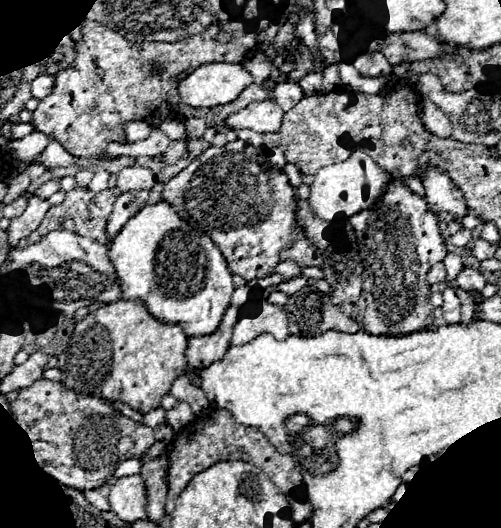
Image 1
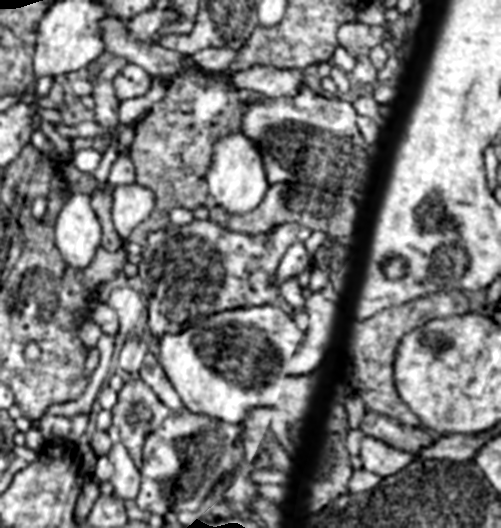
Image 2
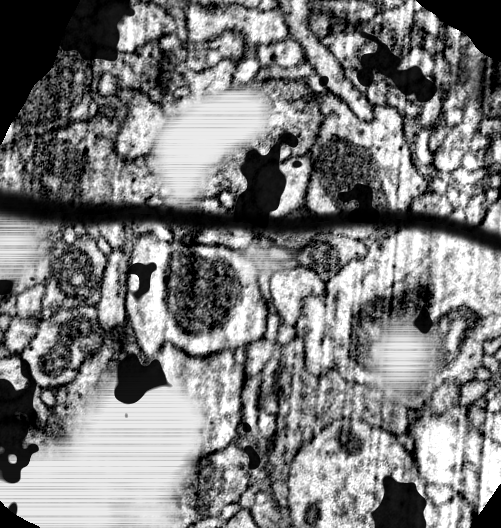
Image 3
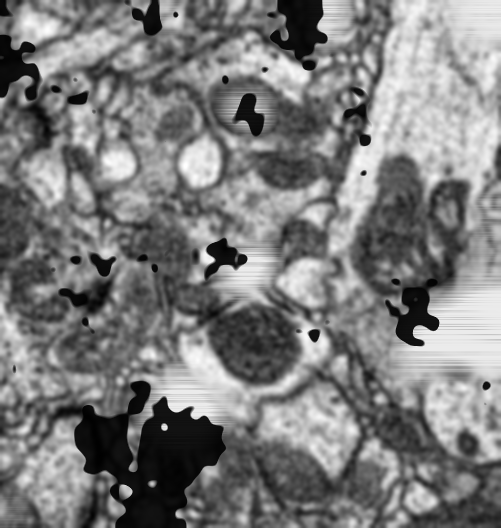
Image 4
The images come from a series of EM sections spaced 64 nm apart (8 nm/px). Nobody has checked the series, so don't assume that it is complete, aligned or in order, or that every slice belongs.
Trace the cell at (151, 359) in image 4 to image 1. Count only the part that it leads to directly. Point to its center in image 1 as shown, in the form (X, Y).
(130, 179)

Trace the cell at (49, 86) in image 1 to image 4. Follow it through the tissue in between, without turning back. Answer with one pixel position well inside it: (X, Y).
(7, 398)

